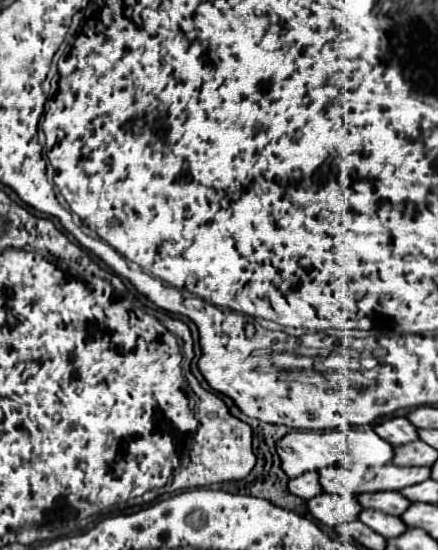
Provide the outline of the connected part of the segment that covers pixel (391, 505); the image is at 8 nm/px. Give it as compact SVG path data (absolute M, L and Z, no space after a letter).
M396 490L388 492L372 492L372 494L360 494L358 496L362 508L376 508L380 512L388 512L392 516L402 516L406 508L412 504L406 496L402 496Z

